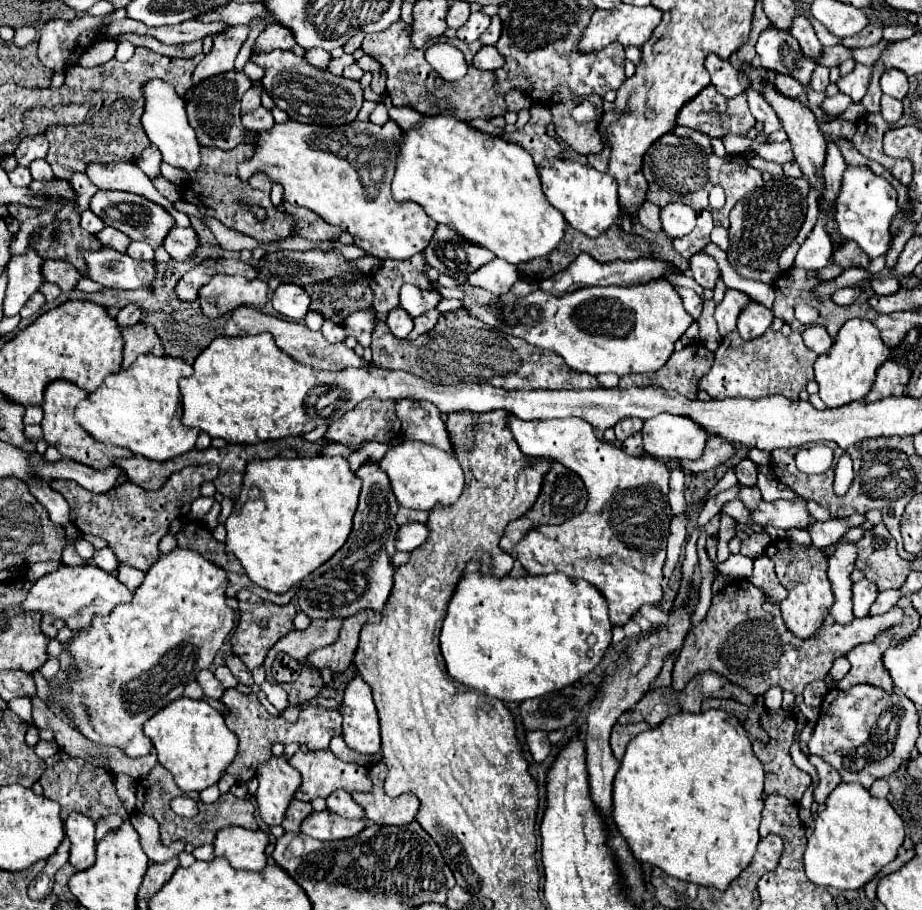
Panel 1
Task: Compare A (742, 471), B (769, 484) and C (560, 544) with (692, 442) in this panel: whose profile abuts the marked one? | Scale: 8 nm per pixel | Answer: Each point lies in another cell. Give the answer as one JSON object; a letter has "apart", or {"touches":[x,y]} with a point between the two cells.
{"A":"apart","B":"apart","C":{"touches":[656,457]}}

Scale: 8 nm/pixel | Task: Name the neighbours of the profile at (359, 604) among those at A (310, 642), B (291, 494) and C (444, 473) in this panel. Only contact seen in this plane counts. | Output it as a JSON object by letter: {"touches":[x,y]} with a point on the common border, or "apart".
{"A":{"touches":[329,618]},"B":{"touches":[348,535]},"C":{"touches":[389,483]}}

